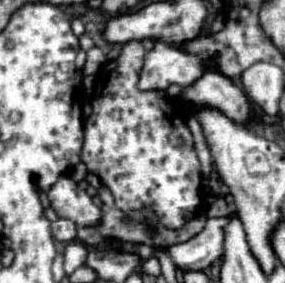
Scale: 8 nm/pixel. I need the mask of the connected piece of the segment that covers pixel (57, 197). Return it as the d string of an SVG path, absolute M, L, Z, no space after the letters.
M61 175L47 195L55 213L75 221L77 227L97 225L101 219L101 209L91 201L87 191L71 179L71 175Z

